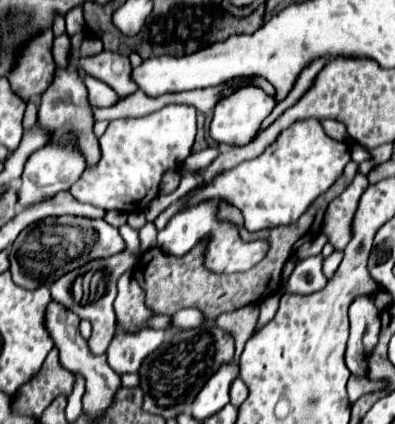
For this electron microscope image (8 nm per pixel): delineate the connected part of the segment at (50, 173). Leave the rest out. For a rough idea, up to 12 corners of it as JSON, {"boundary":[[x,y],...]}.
{"boundary":[[71,136],[33,152],[19,210],[69,190],[85,160]]}

